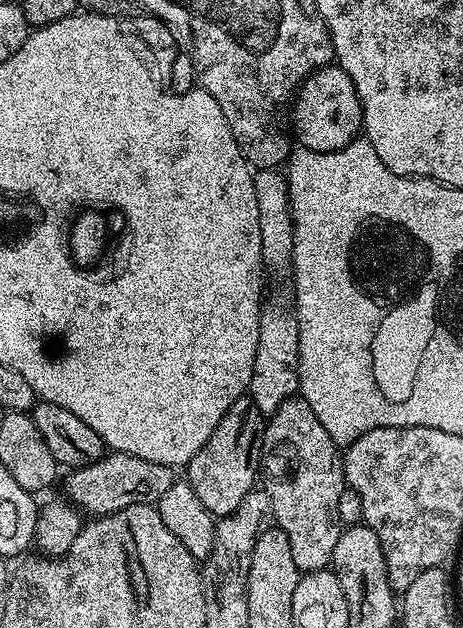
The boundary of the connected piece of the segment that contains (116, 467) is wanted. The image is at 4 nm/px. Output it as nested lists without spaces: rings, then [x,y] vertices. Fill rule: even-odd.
[[[111,451],[83,468],[75,468],[66,480],[65,499],[91,517],[107,516],[133,504],[154,504],[176,483],[175,469],[160,462],[148,462],[132,454]]]

